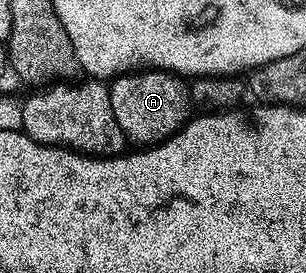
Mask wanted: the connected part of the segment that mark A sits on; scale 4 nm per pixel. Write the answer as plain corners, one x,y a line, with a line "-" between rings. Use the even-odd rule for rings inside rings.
157,70
128,72
109,81
112,114
120,122
120,130
134,146
159,144
175,136
192,116
190,85
181,75

